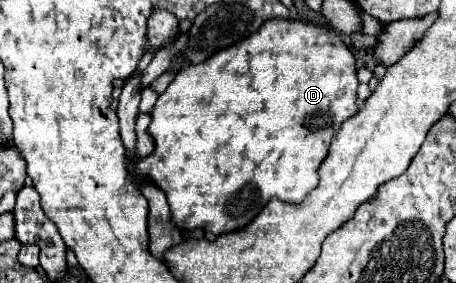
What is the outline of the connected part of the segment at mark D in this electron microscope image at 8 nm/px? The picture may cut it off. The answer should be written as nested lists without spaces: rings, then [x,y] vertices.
[[[270,18],[262,24],[262,28],[258,32],[254,32],[254,36],[248,36],[246,40],[210,56],[210,60],[206,60],[194,68],[182,68],[182,72],[178,72],[174,76],[174,80],[170,82],[166,92],[158,96],[158,100],[150,112],[152,122],[148,126],[148,134],[154,140],[154,152],[148,154],[146,158],[138,160],[134,166],[130,166],[128,174],[138,188],[148,180],[166,194],[170,212],[172,212],[172,224],[176,228],[180,228],[180,230],[200,228],[200,230],[212,232],[216,236],[238,232],[238,230],[246,228],[254,220],[254,216],[260,214],[260,210],[264,208],[264,204],[270,202],[270,198],[280,198],[282,202],[288,202],[288,204],[300,204],[316,188],[316,184],[318,184],[316,170],[328,154],[328,146],[330,146],[334,132],[342,126],[344,120],[354,116],[358,110],[356,86],[358,86],[358,78],[356,78],[354,56],[334,30],[320,28],[316,24],[306,24],[296,18],[290,18],[290,20]]]

